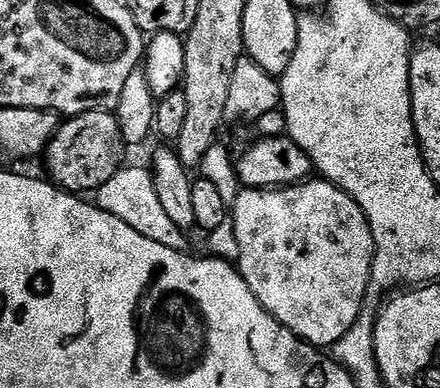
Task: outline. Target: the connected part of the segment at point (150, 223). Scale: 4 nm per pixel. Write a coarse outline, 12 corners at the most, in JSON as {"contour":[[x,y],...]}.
{"contour":[[122,165],[95,205],[166,248],[190,249],[152,169]]}

